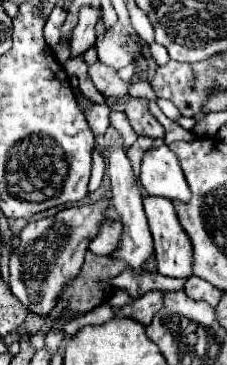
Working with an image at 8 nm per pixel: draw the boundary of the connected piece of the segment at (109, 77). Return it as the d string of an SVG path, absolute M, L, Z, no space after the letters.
M95 63L93 67L89 67L89 77L93 79L95 87L105 97L123 97L123 95L127 95L129 83L123 83L117 77L117 71L111 71L111 67L107 67L103 63Z

